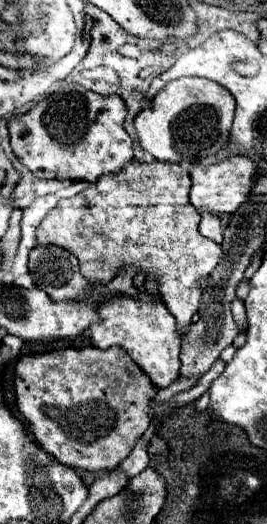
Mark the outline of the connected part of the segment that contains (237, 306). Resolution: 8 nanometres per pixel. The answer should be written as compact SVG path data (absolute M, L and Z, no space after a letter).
M238 297L232 301L232 315L234 315L234 321L240 327L240 331L244 331L248 323L246 323L246 313L244 313L244 301Z

